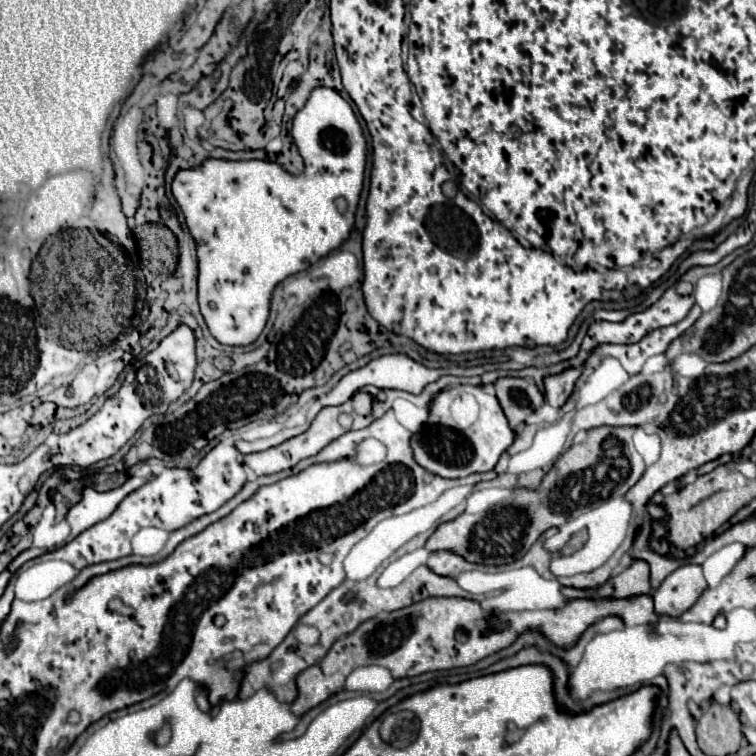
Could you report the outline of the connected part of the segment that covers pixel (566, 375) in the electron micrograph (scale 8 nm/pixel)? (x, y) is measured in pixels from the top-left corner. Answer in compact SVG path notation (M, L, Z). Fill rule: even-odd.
M568 369L560 375L554 375L554 377L546 377L544 379L544 387L548 387L548 393L546 393L546 401L554 407L554 409L560 409L564 407L564 403L570 399L570 395L574 393L574 387L576 387L576 381L578 377L582 375L580 369Z

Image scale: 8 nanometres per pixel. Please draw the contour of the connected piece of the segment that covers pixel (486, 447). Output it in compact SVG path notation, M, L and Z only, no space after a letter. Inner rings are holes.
M493 384L488 385L458 385L450 391L444 391L436 397L436 403L430 411L426 429L422 427L420 433L412 437L412 449L416 461L434 475L440 477L468 477L472 473L486 473L492 471L498 463L500 455L514 443L514 431L510 429L502 407L498 405L496 391ZM462 393L474 395L478 403L478 417L474 423L460 427L460 423L452 417L452 403Z

